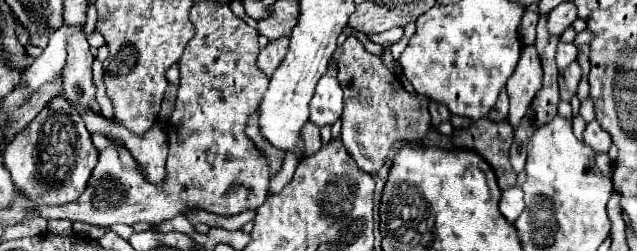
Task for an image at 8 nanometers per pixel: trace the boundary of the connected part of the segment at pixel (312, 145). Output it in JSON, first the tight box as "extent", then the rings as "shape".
{"extent":[302,124,320,154],"shape":[[[306,124],[306,132],[302,132],[302,140],[306,140],[308,154],[316,152],[320,148],[320,130],[314,128],[314,124]]]}

